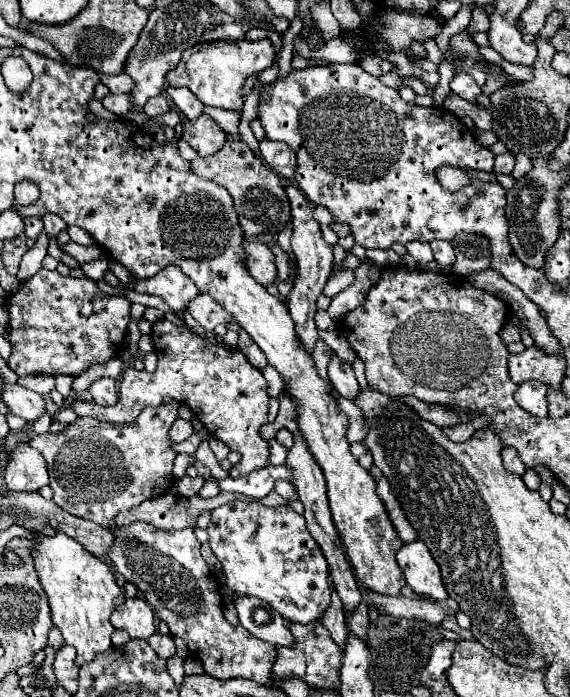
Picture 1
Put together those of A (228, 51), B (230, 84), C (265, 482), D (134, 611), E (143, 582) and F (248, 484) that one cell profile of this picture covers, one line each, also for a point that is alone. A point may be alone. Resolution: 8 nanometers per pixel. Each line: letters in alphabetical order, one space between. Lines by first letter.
A B
C F
D
E

